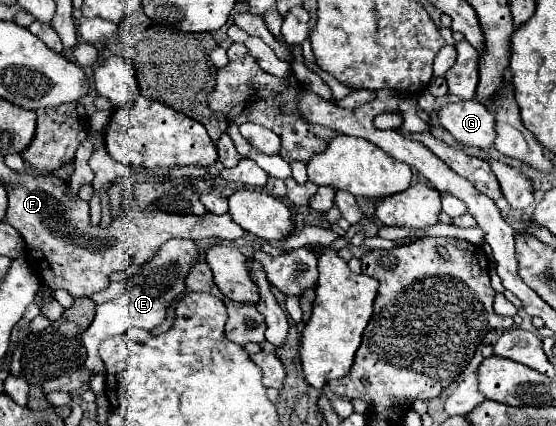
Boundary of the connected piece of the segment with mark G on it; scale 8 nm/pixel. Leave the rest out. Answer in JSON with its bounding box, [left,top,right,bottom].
[437,99,495,151]

